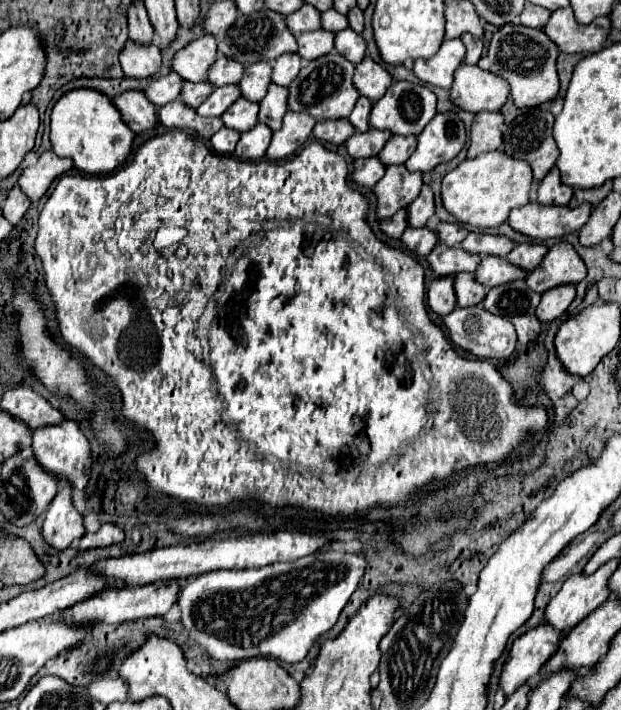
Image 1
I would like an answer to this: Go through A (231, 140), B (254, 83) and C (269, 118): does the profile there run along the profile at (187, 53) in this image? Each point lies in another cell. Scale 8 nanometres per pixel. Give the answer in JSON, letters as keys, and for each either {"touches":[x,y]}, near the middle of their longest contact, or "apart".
{"A":"apart","B":"apart","C":"apart"}

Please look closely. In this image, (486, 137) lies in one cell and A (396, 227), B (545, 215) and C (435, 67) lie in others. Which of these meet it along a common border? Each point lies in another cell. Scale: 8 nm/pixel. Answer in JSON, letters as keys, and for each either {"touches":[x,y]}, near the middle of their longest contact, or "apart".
{"A":"apart","B":"apart","C":"apart"}

